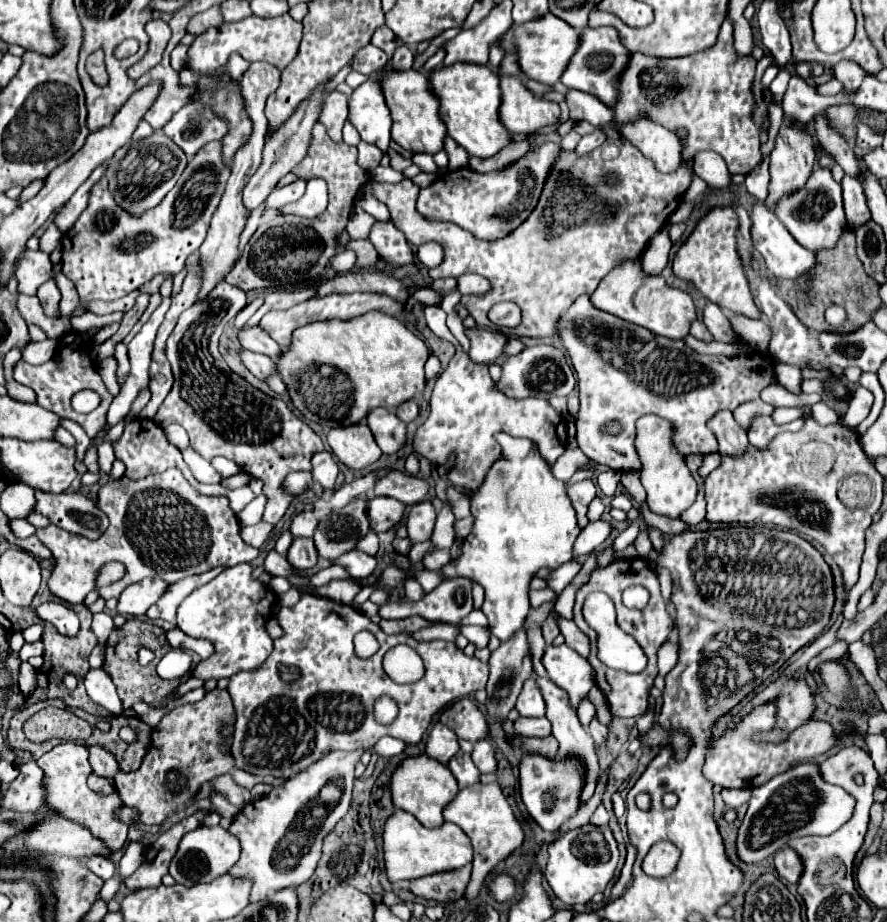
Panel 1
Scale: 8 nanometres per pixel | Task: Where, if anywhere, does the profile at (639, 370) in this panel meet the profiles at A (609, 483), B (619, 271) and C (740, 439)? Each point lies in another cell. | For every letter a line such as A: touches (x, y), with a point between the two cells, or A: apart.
A: touches (613, 469)
B: touches (632, 322)
C: touches (711, 429)

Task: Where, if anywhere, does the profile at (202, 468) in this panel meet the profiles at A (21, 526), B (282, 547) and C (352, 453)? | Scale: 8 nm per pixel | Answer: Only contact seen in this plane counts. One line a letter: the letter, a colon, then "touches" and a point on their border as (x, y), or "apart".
A: apart
B: apart
C: apart

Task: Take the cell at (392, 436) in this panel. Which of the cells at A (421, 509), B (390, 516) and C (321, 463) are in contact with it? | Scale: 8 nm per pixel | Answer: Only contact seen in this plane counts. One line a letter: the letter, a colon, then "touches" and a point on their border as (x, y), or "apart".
A: apart
B: apart
C: apart

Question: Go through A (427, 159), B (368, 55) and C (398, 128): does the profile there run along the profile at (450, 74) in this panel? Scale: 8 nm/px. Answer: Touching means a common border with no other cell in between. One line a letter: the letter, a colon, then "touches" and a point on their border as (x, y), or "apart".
A: apart
B: apart
C: touches (437, 104)

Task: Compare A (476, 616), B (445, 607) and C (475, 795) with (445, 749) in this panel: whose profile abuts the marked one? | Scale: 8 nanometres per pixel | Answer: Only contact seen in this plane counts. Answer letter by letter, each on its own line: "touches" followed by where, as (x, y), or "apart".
A: apart
B: apart
C: apart

